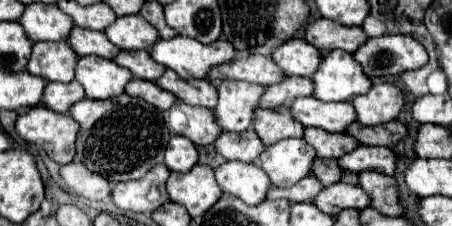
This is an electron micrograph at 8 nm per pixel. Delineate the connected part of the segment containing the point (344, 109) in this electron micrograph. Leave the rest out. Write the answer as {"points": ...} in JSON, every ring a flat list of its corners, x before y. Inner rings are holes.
{"points":[[308,96,294,100,290,108,292,116,304,126,324,128,328,132,344,132,344,128,356,120,352,102,322,102,314,100,314,96]]}

